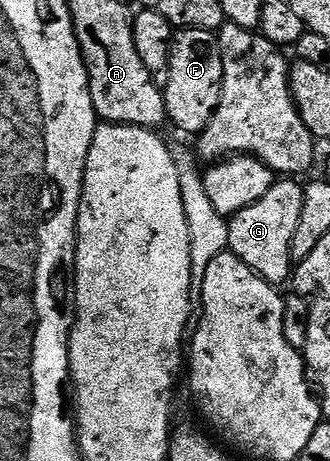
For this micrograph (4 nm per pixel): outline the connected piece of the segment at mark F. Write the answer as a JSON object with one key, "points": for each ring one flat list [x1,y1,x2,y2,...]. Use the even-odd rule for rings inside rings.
{"points":[[201,29,176,30,171,41,167,82,162,88,170,126,175,126,191,137,198,136,215,116,215,110,221,101,222,88,223,62,216,32]]}

